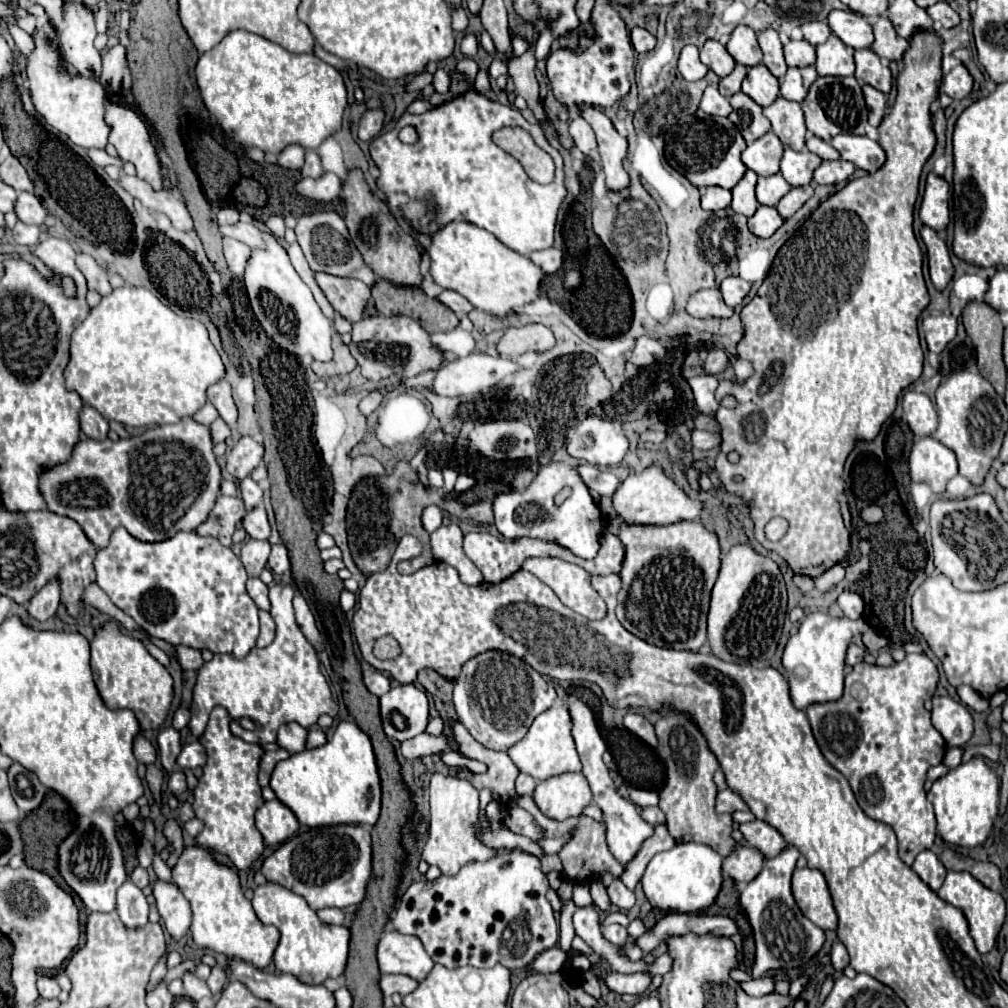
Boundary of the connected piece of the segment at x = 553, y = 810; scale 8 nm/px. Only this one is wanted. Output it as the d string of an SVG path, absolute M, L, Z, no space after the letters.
M574 772L540 782L532 798L544 816L562 822L580 816L584 806L592 800L592 794L586 778L582 778L580 772Z

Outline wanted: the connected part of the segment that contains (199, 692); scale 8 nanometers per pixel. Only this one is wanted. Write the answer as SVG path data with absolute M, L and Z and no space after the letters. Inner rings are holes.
M276 584L270 588L270 614L276 622L276 638L270 646L252 648L244 660L238 660L232 654L214 654L214 658L210 662L204 662L204 666L198 670L188 722L188 728L196 738L204 734L208 716L216 706L226 708L232 716L232 734L254 744L274 742L278 728L286 722L298 722L302 728L310 728L322 714L338 714L338 704L332 700L326 678L320 672L316 650L296 624L292 596L294 594L288 584ZM276 694L286 694L286 698L278 698ZM242 716L258 720L262 728L256 732L240 728L238 718Z

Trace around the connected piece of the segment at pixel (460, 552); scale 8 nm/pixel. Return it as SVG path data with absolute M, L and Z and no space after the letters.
M452 522L448 526L440 526L436 532L430 534L432 554L436 560L442 560L442 562L454 566L464 584L470 584L470 586L482 584L484 582L482 572L466 556L464 548L462 548L462 540L464 540L464 534L458 524Z

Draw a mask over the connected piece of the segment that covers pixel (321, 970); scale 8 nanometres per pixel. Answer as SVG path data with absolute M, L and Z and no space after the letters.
M268 882L254 890L252 908L262 924L272 924L280 930L280 944L274 952L274 966L280 972L296 976L304 984L322 984L332 976L342 976L348 958L350 932L344 926L330 926L318 920L306 900L280 884Z

